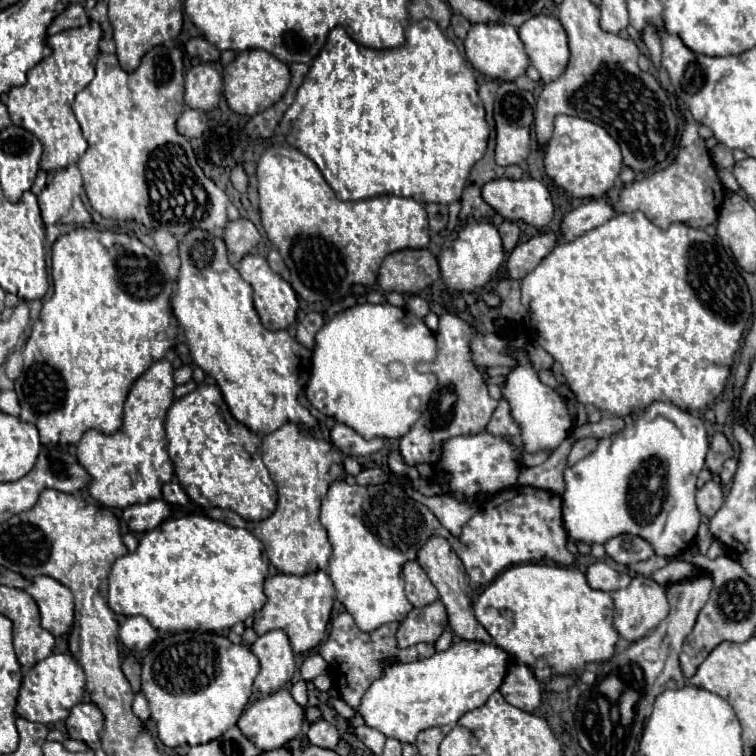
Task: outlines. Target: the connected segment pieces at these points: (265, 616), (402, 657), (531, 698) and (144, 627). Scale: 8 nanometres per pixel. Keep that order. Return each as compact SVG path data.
M316 570L316 572L304 574L304 576L274 574L274 576L266 578L264 592L268 596L268 602L254 616L254 630L258 636L262 636L270 630L282 628L288 634L290 644L296 654L312 650L322 642L328 620L330 620L330 610L334 604L334 584L324 570Z
M342 612L342 614L338 614L334 618L332 628L330 628L330 636L318 650L320 656L328 664L328 676L332 678L332 686L338 690L340 698L354 710L354 718L350 718L350 723L348 724L348 734L354 734L354 728L364 724L364 718L360 716L358 706L360 706L360 700L362 700L364 692L370 688L370 684L384 676L384 670L388 666L382 660L392 660L392 662L402 662L404 664L404 662L420 660L420 656L422 658L430 658L436 652L432 642L414 644L414 646L408 646L408 648L398 648L398 644L396 644L398 626L400 626L400 622L390 622L390 624L380 626L374 632L362 632L354 624L352 616L348 612Z
M512 664L508 668L508 676L504 678L500 692L512 706L524 712L534 712L540 706L540 684L524 664Z
M130 616L120 626L120 640L126 648L142 652L156 640L156 630L150 626L150 622L144 616Z

